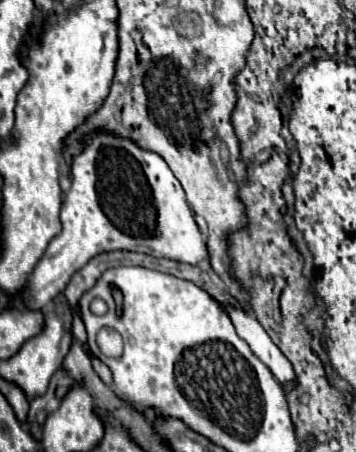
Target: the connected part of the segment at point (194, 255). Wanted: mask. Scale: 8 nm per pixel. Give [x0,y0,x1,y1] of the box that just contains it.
[19,134,209,310]

